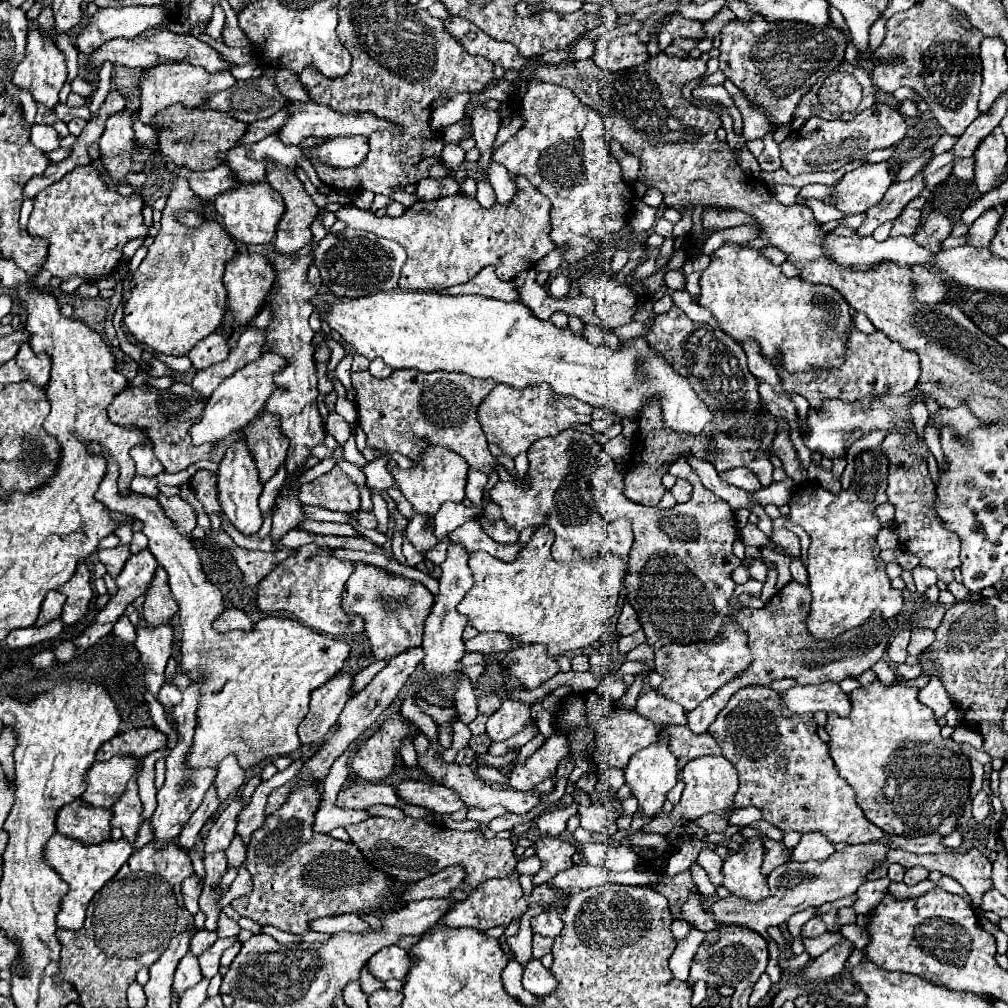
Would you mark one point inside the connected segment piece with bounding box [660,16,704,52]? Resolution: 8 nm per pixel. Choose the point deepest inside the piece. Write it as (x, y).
(679, 27)

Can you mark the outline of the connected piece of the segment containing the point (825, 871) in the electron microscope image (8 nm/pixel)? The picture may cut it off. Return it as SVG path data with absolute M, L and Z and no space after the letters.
M886 838L880 842L868 842L868 844L858 844L858 846L846 846L842 852L834 852L828 860L822 862L796 862L790 860L782 866L778 866L770 876L768 876L768 886L770 886L770 896L760 900L760 902L748 902L740 900L736 896L726 896L726 898L716 898L712 904L712 916L720 924L736 924L736 926L746 926L758 934L762 934L768 942L769 961L765 972L770 976L772 987L777 984L782 972L778 967L779 949L777 943L769 936L770 926L780 926L786 922L794 912L800 912L810 906L820 906L844 896L850 896L858 890L858 886L866 880L866 874L874 868L874 864L880 864L886 858L886 852L890 850L886 846Z

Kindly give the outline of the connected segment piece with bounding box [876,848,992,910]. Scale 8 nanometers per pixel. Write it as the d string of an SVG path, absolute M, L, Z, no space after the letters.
M946 848L944 852L940 854L912 854L912 852L906 852L906 850L890 850L888 852L888 864L884 864L884 868L880 868L880 872L876 872L876 878L884 878L886 876L886 870L890 864L902 864L904 868L910 868L910 866L924 866L926 870L940 870L942 874L954 878L956 882L962 884L962 888L970 894L974 906L980 910L980 898L984 892L988 892L992 888L992 880L990 880L990 872L992 872L992 864L990 860L978 850L978 848L970 848L968 852L958 852L956 848Z

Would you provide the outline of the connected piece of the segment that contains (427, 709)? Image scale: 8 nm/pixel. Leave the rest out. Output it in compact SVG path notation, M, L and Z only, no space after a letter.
M418 696L414 697L417 706L424 712L430 715L437 725L443 724L449 720L454 720L456 710L454 708L442 709L438 706L431 705Z

